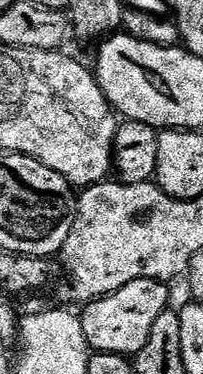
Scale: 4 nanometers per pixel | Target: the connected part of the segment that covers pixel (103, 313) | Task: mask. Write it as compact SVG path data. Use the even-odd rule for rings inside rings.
M134 280L129 282L129 286L121 286L121 290L102 296L100 300L92 300L81 312L88 349L92 353L134 358L141 346L149 342L153 322L168 311L171 292L167 288L170 287L162 280Z

